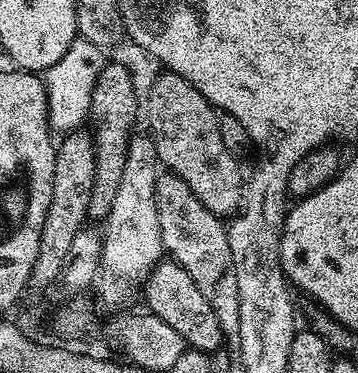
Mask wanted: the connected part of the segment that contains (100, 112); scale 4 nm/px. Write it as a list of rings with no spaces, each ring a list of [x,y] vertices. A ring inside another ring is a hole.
[[[104,63],[101,74],[93,86],[89,124],[95,137],[95,173],[93,174],[93,194],[89,194],[87,215],[92,221],[106,221],[109,210],[113,210],[113,201],[117,198],[117,189],[121,186],[121,174],[125,171],[127,147],[133,135],[131,127],[135,124],[135,115],[141,112],[141,98],[135,93],[135,84],[131,81],[131,72],[123,64]]]

